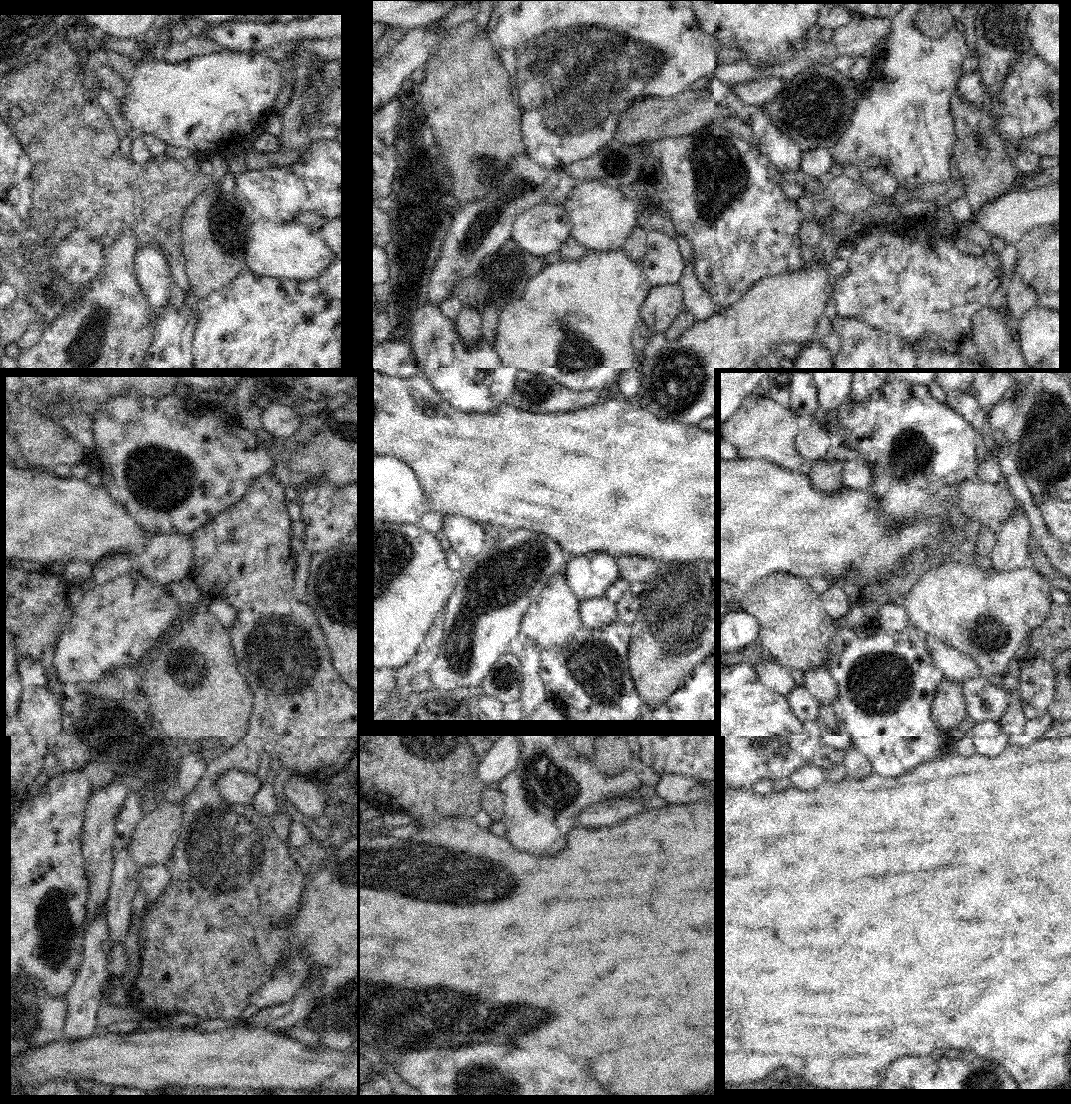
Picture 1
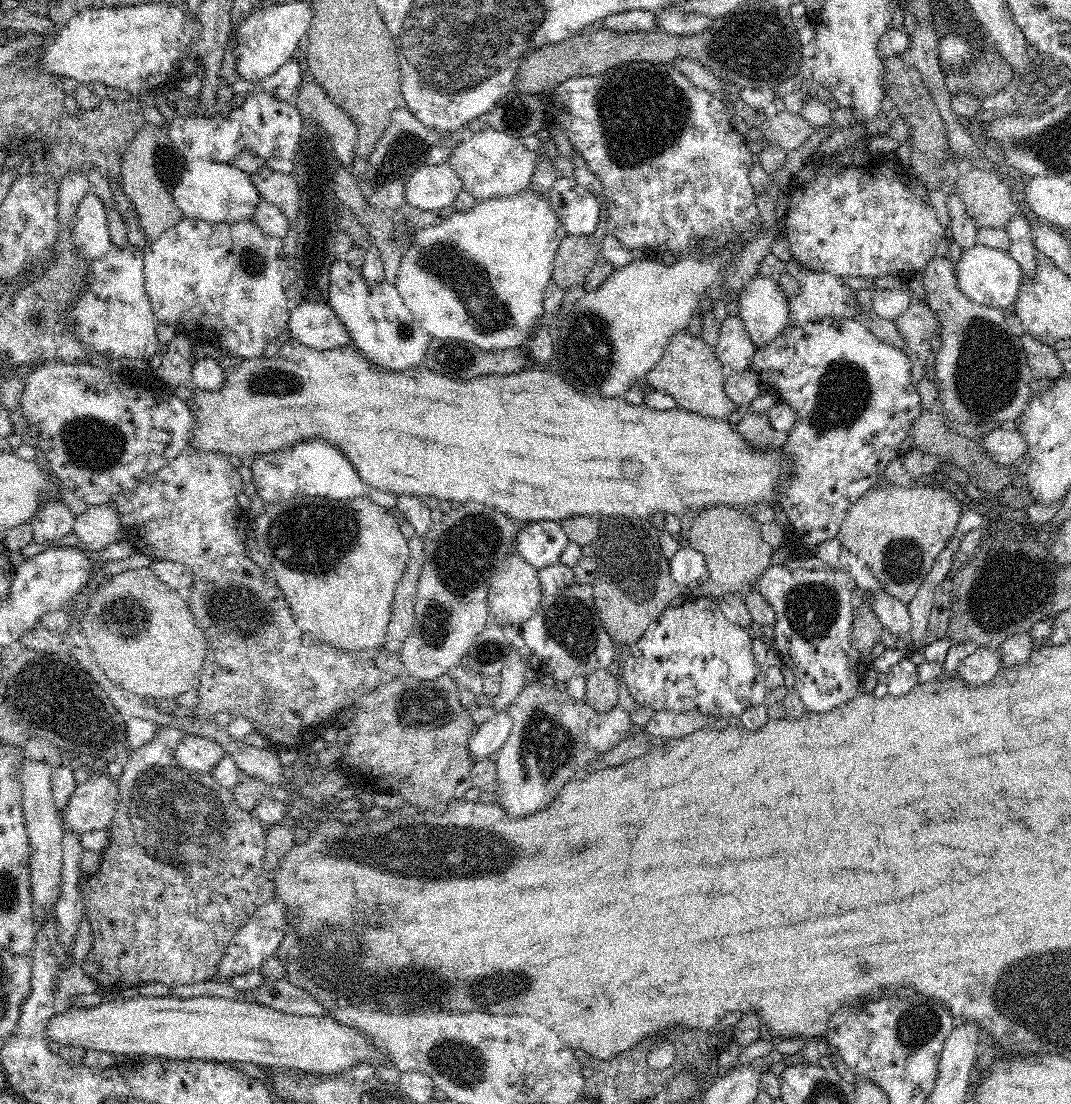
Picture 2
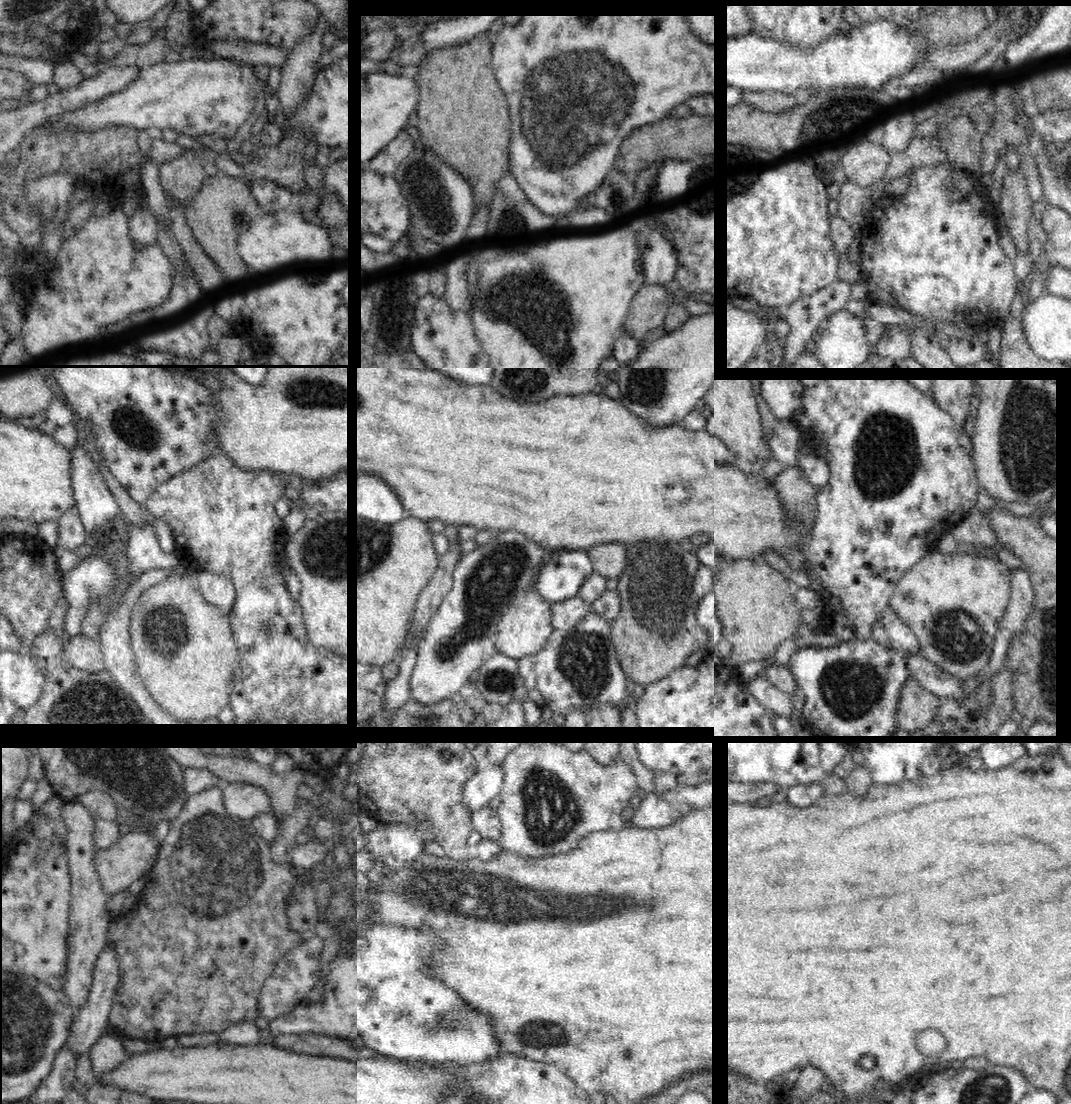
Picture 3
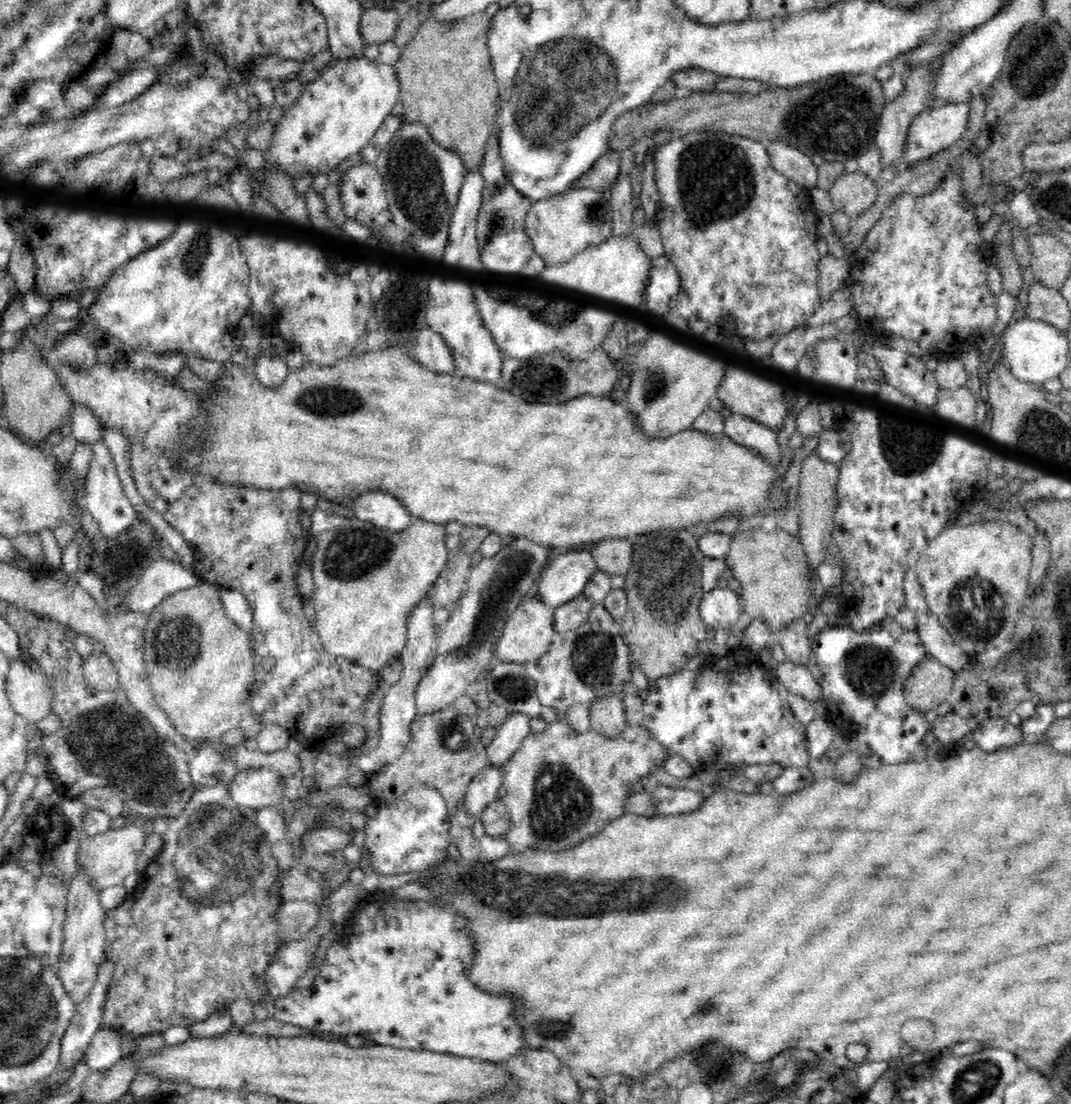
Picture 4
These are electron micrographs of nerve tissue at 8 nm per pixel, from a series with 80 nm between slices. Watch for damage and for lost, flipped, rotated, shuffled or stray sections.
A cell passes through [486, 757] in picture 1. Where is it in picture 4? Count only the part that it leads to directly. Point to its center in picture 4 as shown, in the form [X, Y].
[482, 791]

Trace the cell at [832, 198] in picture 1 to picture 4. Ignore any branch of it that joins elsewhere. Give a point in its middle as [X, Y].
[854, 193]

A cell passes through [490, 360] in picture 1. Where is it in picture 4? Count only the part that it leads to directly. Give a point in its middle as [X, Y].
[452, 309]

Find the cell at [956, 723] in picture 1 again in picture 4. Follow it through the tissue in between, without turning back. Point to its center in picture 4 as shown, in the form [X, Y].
[930, 685]

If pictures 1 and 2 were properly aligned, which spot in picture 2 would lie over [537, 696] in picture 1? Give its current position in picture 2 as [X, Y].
[517, 665]

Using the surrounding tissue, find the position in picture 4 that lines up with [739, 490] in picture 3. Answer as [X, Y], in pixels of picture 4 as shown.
[765, 466]

